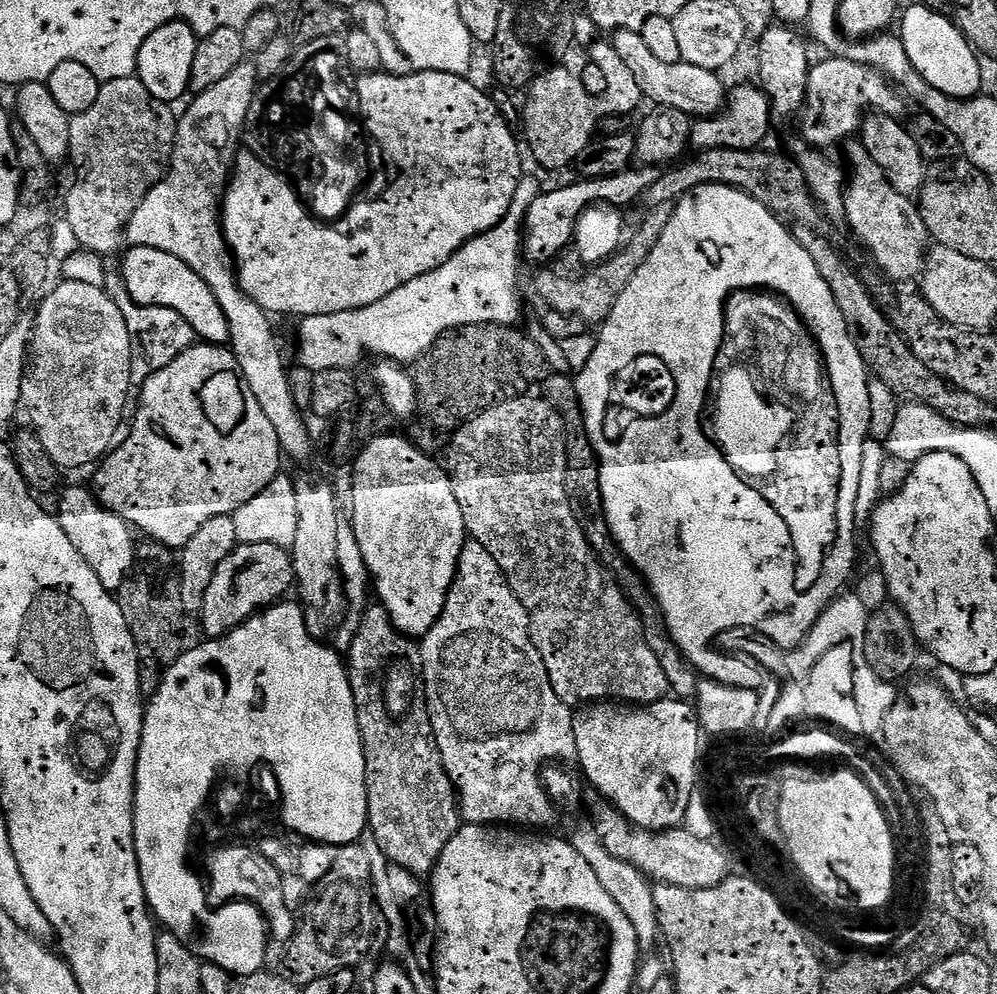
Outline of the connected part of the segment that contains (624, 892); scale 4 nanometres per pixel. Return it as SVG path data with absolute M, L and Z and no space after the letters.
M591 827L578 829L573 836L570 836L570 843L576 847L578 854L582 854L582 858L586 858L586 862L590 862L590 870L598 874L598 882L602 882L606 894L610 894L610 898L614 898L614 902L618 902L622 912L630 918L634 932L638 934L641 949L648 950L654 947L656 940L658 944L661 939L660 919L654 904L653 885L648 877L643 876L634 866L615 860L610 850L606 850L606 846L600 841L600 836Z

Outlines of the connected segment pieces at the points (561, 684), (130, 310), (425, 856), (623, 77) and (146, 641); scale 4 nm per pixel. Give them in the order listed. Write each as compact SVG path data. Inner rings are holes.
M525 394L516 397L515 400L507 400L504 404L495 404L485 412L478 413L473 420L468 420L454 434L456 453L452 456L450 479L454 498L458 498L458 506L462 506L465 533L482 546L486 546L486 550L490 550L490 555L494 557L494 562L498 562L510 590L514 590L518 602L522 602L522 606L528 612L532 623L532 641L534 646L538 646L538 654L542 654L542 662L546 662L546 670L550 674L554 694L558 694L558 698L562 698L564 704L569 706L587 706L593 702L623 702L629 706L657 704L659 700L665 699L670 692L666 670L662 670L662 662L658 662L654 650L650 650L650 646L646 642L644 621L637 605L628 601L627 594L608 577L607 570L600 565L601 557L588 540L581 517L578 515L574 501L568 495L568 488L564 484L568 469L566 421L549 406L547 400L543 398L531 400L532 398L531 395Z
M123 284L109 285L106 291L108 297L122 310L126 318L132 346L131 378L133 385L143 386L149 377L158 370L162 370L162 366L170 366L174 358L178 358L185 350L192 347L194 340L190 335L189 326L178 312L166 307L142 307L134 303Z
M376 602L367 609L361 628L358 630L357 637L354 638L352 649L346 656L346 667L348 670L348 681L352 684L352 693L356 703L356 713L358 714L358 726L360 727L360 737L364 747L364 757L366 758L366 786L368 787L368 828L370 833L381 847L382 854L393 865L405 868L419 878L431 877L436 869L436 863L440 860L440 855L452 838L458 834L462 827L462 817L460 815L460 802L456 795L456 788L452 785L452 779L448 777L446 766L442 762L442 754L438 750L438 742L434 738L434 730L430 722L428 713L428 699L424 689L424 671L422 670L422 654L420 644L413 637L405 636L392 624L392 619L388 617L388 612L384 605Z
M611 42L594 45L590 62L599 66L606 77L606 94L587 94L579 75L566 68L554 68L546 74L541 73L529 87L530 101L524 108L526 138L533 158L550 172L575 165L582 150L592 142L602 120L608 116L628 114L642 104L638 82Z
M149 539L136 549L138 567L120 587L118 599L126 618L126 626L136 643L136 651L152 664L171 666L190 650L202 643L202 628L182 606L182 586L178 560L173 549ZM173 556L173 557L172 557ZM193 620L193 621L192 621Z

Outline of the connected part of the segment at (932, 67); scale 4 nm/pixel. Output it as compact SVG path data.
M912 8L903 13L899 24L898 35L906 46L906 54L910 54L914 70L929 86L954 100L971 100L981 95L981 57L949 17L947 20L942 13L928 8Z

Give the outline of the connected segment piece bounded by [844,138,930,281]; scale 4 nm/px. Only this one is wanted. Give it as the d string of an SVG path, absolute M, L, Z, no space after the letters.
M852 138L847 141L846 147L848 147L849 164L847 167L850 169L846 176L844 190L844 215L847 224L852 226L853 232L868 247L869 252L881 268L879 271L889 281L912 280L915 276L917 279L924 271L924 261L928 259L930 251L930 237L922 222L922 214L917 201L911 196L898 194L898 190L894 190L894 186L890 186L886 174L882 174L882 166L878 166L878 162L874 162L874 158L870 158L863 142Z

